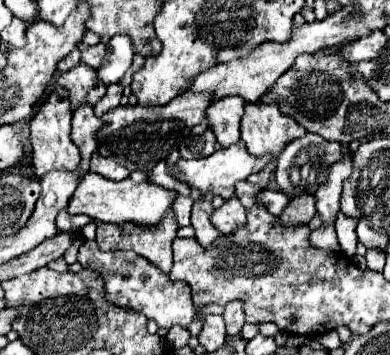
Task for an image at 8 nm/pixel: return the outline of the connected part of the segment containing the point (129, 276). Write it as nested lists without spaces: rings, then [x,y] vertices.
[[[84,241],[78,253],[78,263],[82,267],[94,269],[104,277],[106,283],[106,299],[110,303],[116,303],[120,307],[134,309],[138,313],[144,313],[148,319],[154,319],[158,327],[186,327],[196,319],[196,307],[192,303],[190,287],[182,281],[170,281],[168,275],[164,275],[160,269],[156,269],[152,263],[148,263],[144,257],[136,255],[134,251],[100,251],[96,241]]]

